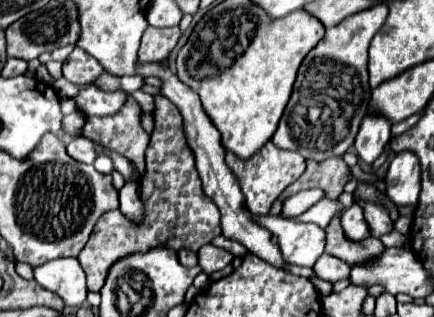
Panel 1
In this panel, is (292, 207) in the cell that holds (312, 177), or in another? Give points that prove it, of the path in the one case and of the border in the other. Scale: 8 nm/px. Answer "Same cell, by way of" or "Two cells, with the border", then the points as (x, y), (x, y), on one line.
Two cells, with the border (283, 202), (285, 201), (285, 199), (291, 197), (291, 195), (299, 193), (299, 191), (314, 188), (322, 189), (326, 193), (326, 197)

